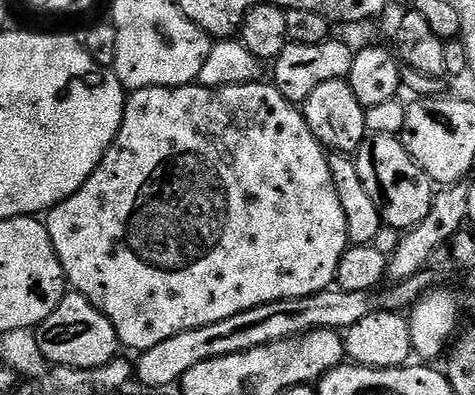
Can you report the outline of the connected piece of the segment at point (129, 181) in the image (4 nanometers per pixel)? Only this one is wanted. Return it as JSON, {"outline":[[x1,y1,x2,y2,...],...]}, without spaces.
{"outline":[[198,83,192,85,181,85,178,89,134,89,125,98,125,110,123,111,123,123,111,143,111,147,103,155,99,167,71,195,67,200,59,202,54,209,49,210,44,218,45,230,49,232,51,243,55,247,55,255,65,272,65,279,70,290,82,293,90,303,99,310,115,327,118,342,134,351,150,349,155,347,155,343,163,343,163,339,171,339,171,335,179,335,183,331,191,331,199,327,207,327,211,323,219,323,223,319,231,319,231,315,239,315,243,311,251,311,260,305,275,303,276,301,286,301,287,299,299,299,307,295,321,293,324,289,330,288,336,282,337,272,339,271,339,259,343,259,346,249,349,248,349,236,347,235,347,215,343,215,343,207,339,203,339,195,335,195,335,183,331,179,331,167,329,166,329,157,327,150,320,141,315,139,311,127,307,127,305,114,294,102,289,101,272,83,250,83,250,84,233,84,209,88]]}

